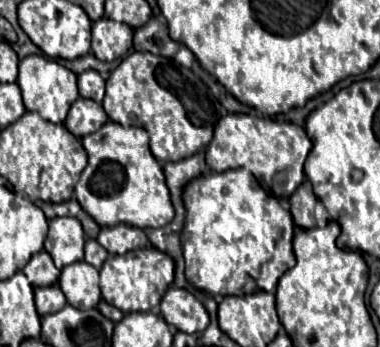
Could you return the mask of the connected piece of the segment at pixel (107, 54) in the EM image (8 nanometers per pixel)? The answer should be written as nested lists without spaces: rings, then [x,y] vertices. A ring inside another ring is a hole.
[[[109,18],[93,22],[91,50],[99,60],[115,60],[127,54],[133,46],[133,28]]]

